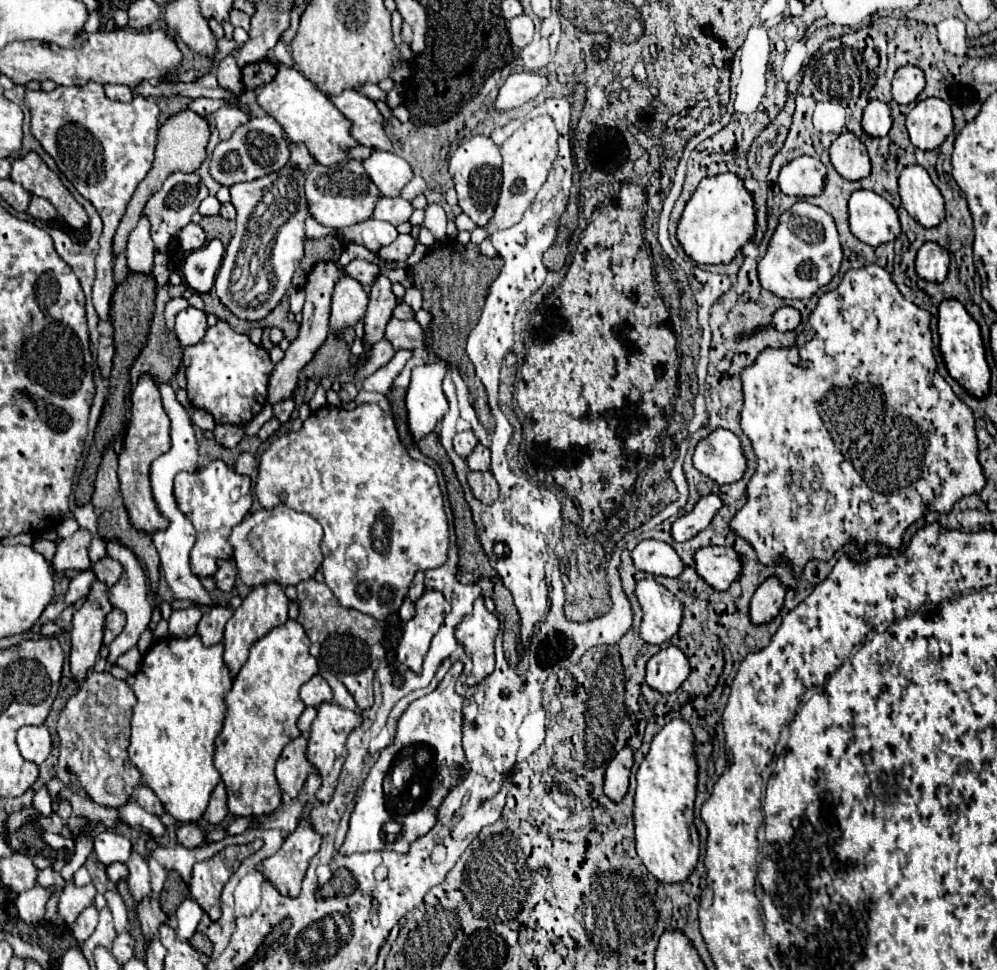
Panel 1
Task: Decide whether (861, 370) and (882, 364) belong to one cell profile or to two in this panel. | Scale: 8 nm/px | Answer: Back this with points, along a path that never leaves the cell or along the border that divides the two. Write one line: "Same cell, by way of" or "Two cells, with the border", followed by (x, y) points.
Same cell, by way of (875, 366)

